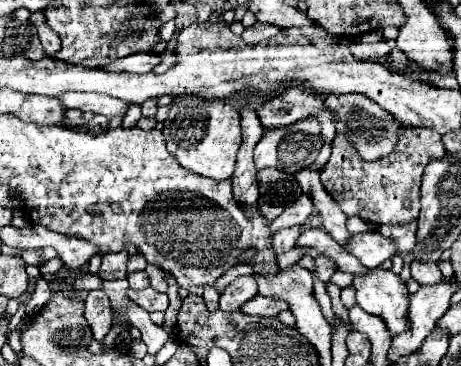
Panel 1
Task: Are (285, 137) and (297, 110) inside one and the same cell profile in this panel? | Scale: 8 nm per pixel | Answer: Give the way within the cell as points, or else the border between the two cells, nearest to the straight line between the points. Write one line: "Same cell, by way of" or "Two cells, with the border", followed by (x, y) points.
Two cells, with the border (265, 130), (288, 127), (297, 121), (316, 117), (316, 120), (319, 120), (321, 125), (320, 138), (325, 143)

